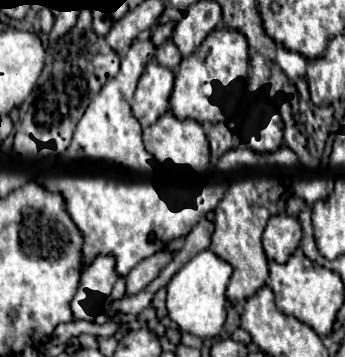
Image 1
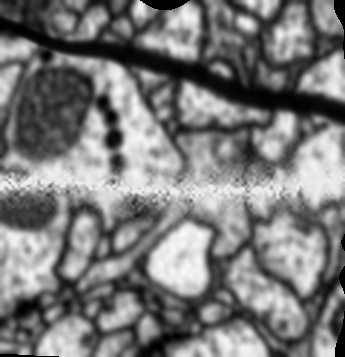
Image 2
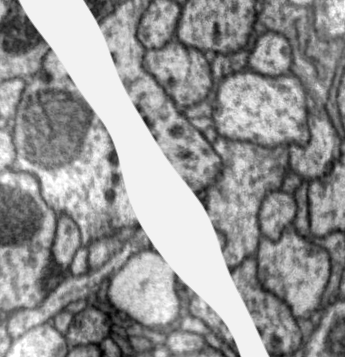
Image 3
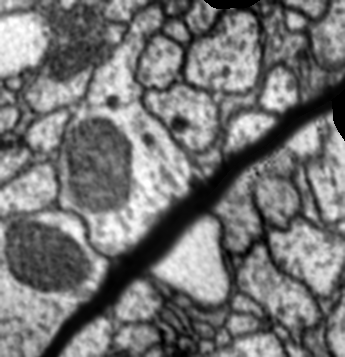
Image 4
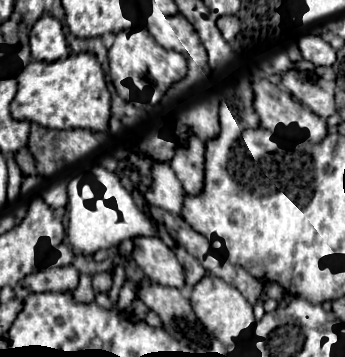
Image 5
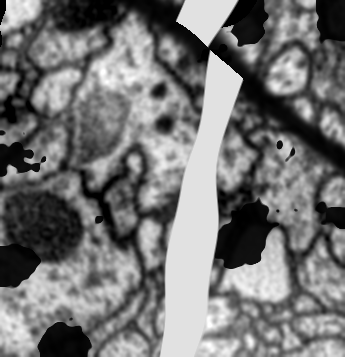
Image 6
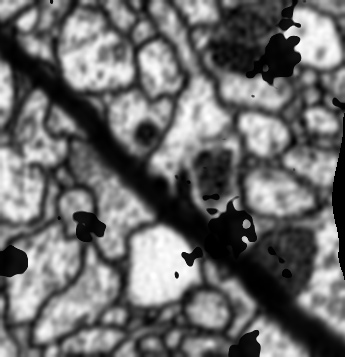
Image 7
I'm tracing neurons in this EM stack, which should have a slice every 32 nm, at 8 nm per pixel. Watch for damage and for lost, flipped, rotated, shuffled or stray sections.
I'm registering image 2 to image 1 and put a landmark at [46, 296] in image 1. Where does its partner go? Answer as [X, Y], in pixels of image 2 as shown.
[27, 261]

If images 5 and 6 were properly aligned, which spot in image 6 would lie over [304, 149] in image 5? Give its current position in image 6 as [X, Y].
[15, 196]

